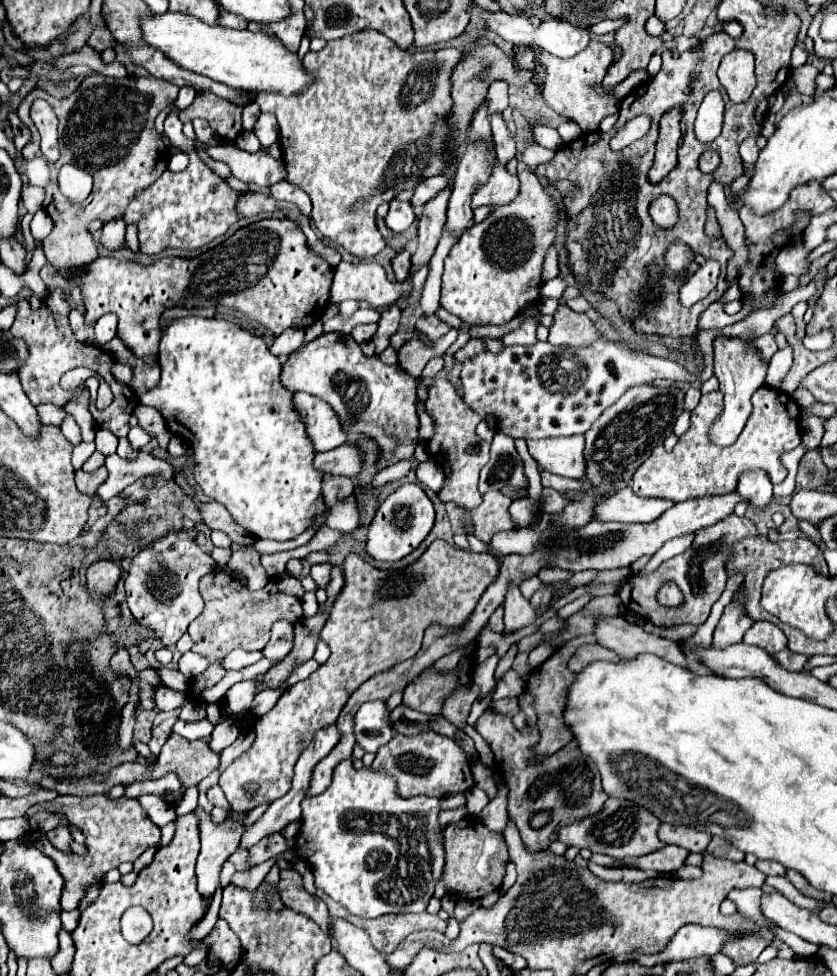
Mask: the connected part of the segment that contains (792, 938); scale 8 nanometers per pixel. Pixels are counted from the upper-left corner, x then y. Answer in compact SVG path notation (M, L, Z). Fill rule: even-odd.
M779 927L772 929L772 931L774 932L774 935L777 939L780 939L783 942L787 943L796 954L802 957L812 956L812 954L816 954L819 949L818 945L809 943L799 936L791 932L782 930Z

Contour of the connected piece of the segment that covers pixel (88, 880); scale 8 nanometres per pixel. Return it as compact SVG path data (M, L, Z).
M108 794L98 796L56 796L52 802L42 802L27 810L25 816L31 816L38 810L64 810L68 820L76 824L86 836L86 854L64 854L55 848L45 834L33 833L30 842L48 858L54 860L58 872L64 878L60 906L62 910L74 910L76 904L84 898L84 892L92 884L100 884L104 874L112 868L118 868L122 862L134 862L148 848L160 846L160 828L148 818L146 810L136 798L108 798Z

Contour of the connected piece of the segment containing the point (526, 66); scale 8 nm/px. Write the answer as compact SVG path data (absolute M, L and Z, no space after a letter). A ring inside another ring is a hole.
M514 46L514 64L522 70L530 70L534 84L540 82L536 74L536 64L534 64L534 52L530 46Z

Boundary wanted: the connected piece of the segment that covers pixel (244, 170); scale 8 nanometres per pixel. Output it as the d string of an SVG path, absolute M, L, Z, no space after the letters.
M194 138L194 146L204 150L212 160L222 160L232 168L232 174L248 184L256 186L272 186L286 180L284 162L274 160L266 154L266 150L258 150L254 154L236 148L234 144L224 146L206 146L198 138Z

